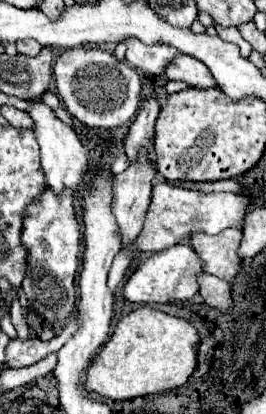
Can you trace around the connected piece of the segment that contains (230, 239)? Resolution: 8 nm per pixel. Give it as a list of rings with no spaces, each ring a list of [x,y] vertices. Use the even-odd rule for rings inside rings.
[[[228,228],[216,236],[206,236],[204,232],[196,232],[192,236],[190,246],[200,256],[204,270],[216,278],[232,282],[240,270],[240,258],[236,256],[242,232],[238,228]]]

